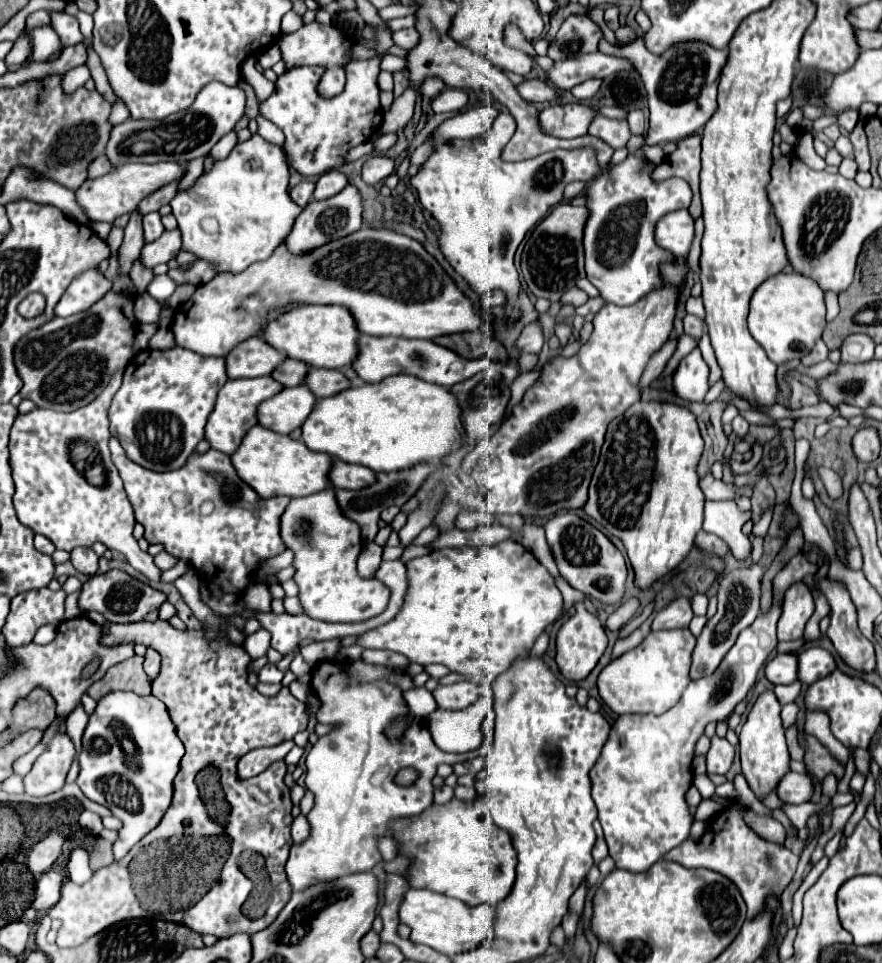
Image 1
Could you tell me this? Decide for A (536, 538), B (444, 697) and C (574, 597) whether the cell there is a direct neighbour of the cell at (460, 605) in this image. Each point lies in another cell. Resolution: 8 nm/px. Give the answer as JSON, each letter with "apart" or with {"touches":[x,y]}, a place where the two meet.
{"A":{"touches":[535,557]},"B":{"touches":[473,682]},"C":{"touches":[560,593]}}

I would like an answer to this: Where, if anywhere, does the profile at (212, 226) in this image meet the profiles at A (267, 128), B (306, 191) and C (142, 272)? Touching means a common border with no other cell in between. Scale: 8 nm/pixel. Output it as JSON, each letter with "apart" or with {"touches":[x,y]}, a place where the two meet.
{"A":{"touches":[270,142]},"B":{"touches":[292,200]},"C":"apart"}

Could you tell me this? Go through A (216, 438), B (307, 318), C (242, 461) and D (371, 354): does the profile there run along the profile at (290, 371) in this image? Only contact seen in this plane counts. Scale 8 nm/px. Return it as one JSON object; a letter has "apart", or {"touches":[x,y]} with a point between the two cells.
{"A":{"touches":[276,381]},"B":{"touches":[299,360]},"C":"apart","D":"apart"}

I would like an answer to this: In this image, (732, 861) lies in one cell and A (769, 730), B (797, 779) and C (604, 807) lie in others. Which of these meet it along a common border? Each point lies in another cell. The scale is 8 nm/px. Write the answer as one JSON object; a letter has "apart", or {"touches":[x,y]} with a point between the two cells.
{"A":{"touches":[752,790]},"B":{"touches":[779,797]},"C":{"touches":[677,847]}}

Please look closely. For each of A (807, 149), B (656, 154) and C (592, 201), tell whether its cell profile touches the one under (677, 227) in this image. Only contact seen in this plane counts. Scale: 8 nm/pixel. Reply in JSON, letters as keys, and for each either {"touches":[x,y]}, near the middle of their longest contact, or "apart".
{"A":"apart","B":"apart","C":{"touches":[655,227]}}

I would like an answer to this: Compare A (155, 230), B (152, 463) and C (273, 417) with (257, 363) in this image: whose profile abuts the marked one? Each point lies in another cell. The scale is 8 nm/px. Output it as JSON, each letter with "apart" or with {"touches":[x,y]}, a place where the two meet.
{"A":"apart","B":{"touches":[224,368]},"C":"apart"}

